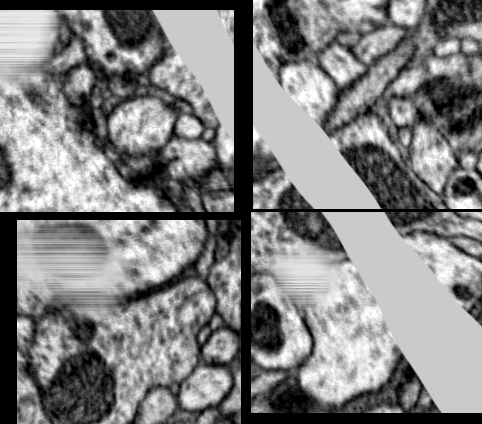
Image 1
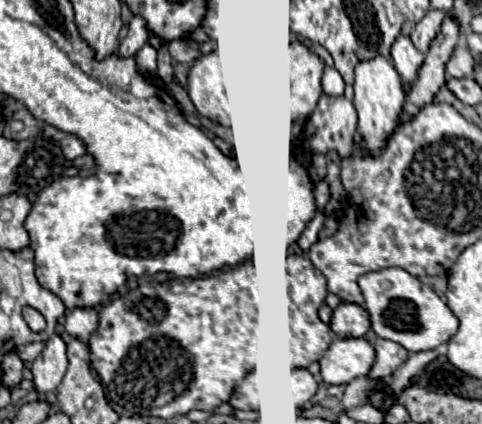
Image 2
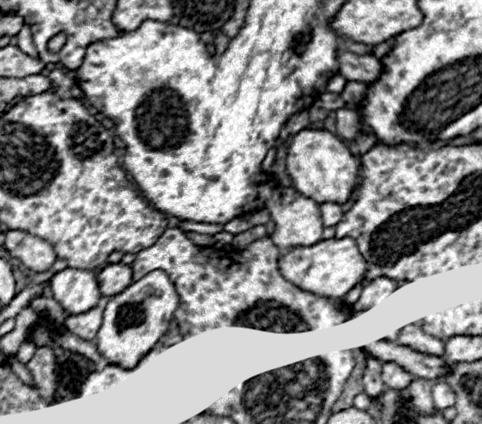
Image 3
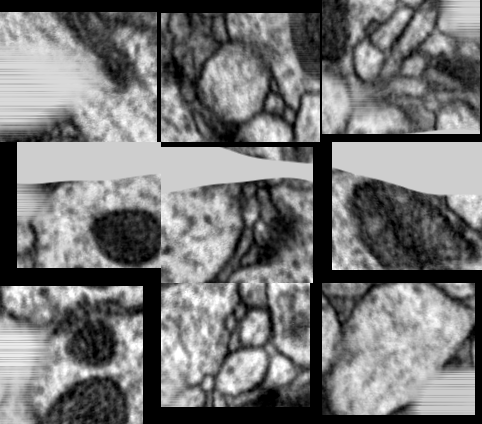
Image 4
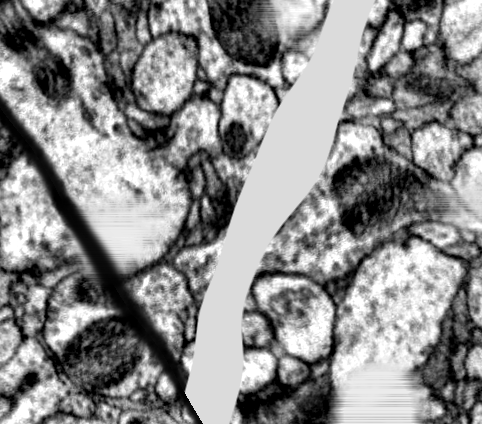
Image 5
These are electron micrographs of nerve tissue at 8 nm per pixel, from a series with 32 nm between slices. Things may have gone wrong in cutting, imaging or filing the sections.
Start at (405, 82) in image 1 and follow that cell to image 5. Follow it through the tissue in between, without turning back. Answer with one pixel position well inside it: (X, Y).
(383, 87)

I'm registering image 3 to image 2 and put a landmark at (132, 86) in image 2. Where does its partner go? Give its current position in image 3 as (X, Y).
(303, 65)

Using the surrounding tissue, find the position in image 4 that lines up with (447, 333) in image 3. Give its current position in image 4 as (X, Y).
(395, 0)

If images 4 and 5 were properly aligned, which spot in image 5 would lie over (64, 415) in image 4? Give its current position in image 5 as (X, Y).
(83, 353)

